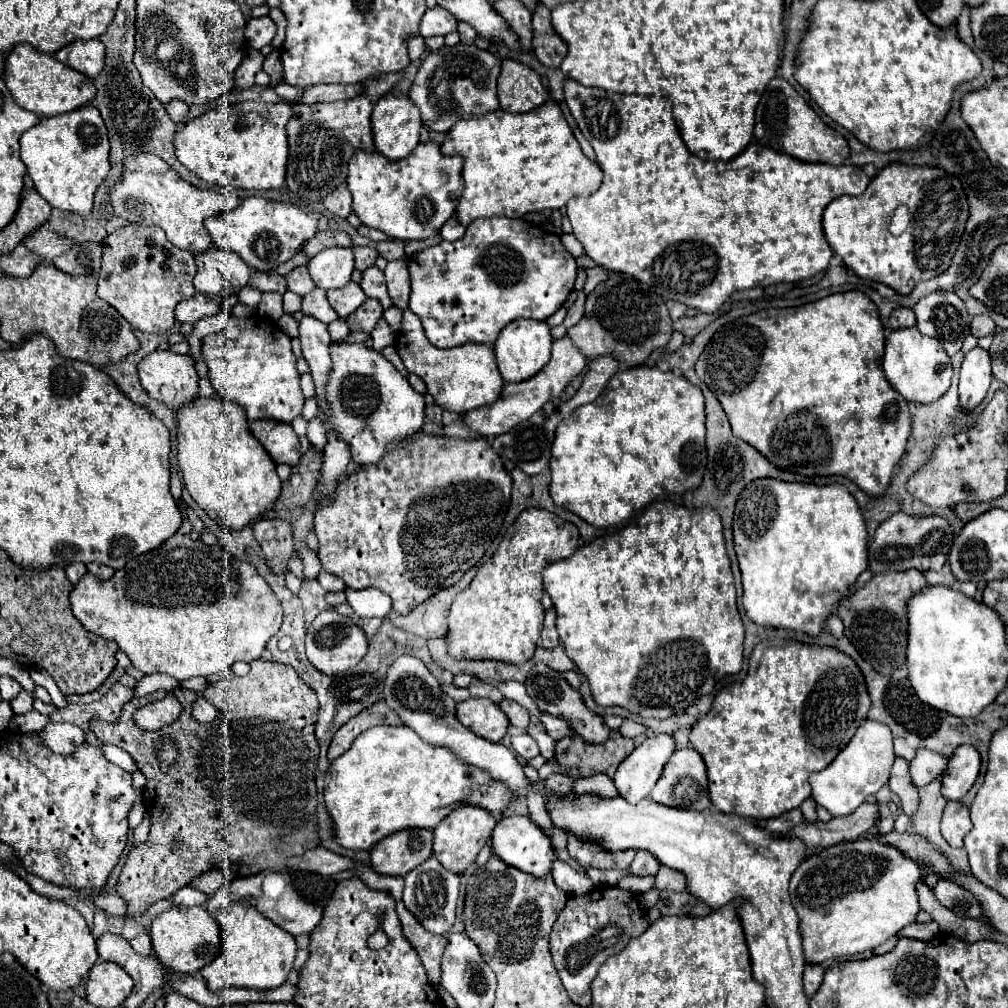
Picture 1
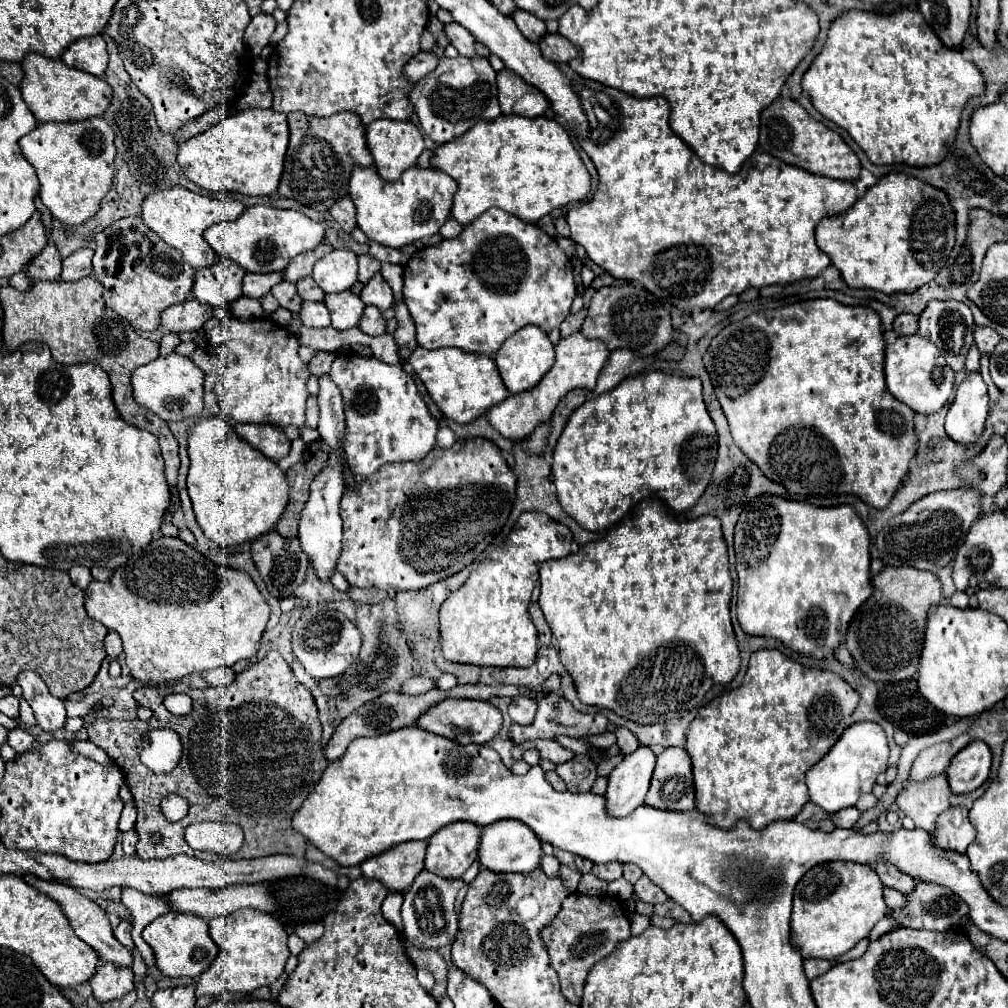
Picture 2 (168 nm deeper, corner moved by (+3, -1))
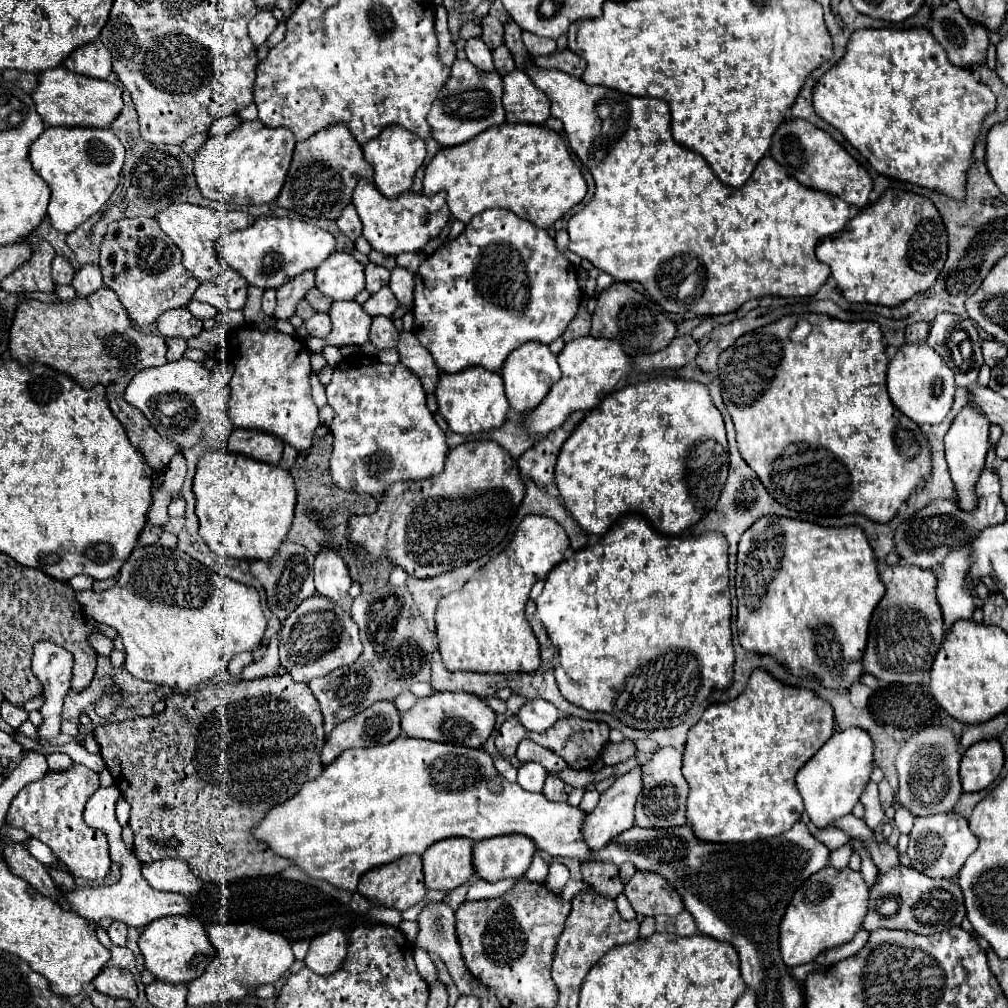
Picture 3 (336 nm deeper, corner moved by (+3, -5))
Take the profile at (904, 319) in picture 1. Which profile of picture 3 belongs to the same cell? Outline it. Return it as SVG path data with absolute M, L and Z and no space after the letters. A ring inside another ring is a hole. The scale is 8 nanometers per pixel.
M919 321L919 323L913 323L907 327L905 339L907 339L907 343L923 343L927 339L927 333L929 333L929 325Z

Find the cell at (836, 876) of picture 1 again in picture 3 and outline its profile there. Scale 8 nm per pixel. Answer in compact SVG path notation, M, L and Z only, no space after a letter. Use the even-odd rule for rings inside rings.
M821 869L811 875L793 895L779 927L781 957L787 967L805 965L817 959L827 949L841 947L855 937L863 927L863 917L867 915L869 887L863 881L861 871L845 869Z

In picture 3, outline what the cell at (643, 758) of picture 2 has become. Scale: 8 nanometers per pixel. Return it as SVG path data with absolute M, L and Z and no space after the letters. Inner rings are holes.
M637 765L635 769L631 769L629 773L617 777L617 781L601 793L601 799L599 799L599 805L587 815L585 819L585 825L583 825L583 835L589 843L591 849L601 849L603 845L607 845L615 835L619 835L621 831L629 829L635 821L633 817L633 811L635 811L635 801L639 797L639 791L641 791L641 765Z

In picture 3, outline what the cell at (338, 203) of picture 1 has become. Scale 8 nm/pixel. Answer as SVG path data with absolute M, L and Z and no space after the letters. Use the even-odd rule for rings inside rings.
M347 205L341 213L341 217L337 219L337 227L351 239L355 241L357 237L361 237L361 219L357 215L357 209L353 209L353 205Z

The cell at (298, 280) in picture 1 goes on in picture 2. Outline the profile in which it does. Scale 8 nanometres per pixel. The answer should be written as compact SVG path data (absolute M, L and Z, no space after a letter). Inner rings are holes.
M305 277L303 281L299 281L297 291L303 301L323 301L325 297L325 291L313 281L313 277Z

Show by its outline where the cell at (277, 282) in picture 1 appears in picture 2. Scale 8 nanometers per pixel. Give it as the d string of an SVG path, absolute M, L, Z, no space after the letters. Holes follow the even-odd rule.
M281 281L279 285L275 285L275 287L271 289L271 293L275 295L275 299L279 301L281 307L289 309L291 313L299 313L299 311L301 311L303 299L299 297L295 285L291 285L291 283L287 283L287 281Z

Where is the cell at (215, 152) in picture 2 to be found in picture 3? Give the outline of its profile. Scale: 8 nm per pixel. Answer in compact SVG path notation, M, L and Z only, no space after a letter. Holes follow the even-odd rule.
M243 121L233 133L209 137L193 155L193 173L207 199L235 205L263 205L277 199L295 147L289 129L271 129L261 121Z

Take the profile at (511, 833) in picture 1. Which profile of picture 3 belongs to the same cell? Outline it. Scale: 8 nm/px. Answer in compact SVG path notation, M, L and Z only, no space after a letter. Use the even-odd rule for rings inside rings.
M489 837L487 841L475 841L473 865L485 881L517 879L529 869L535 851L527 837Z

